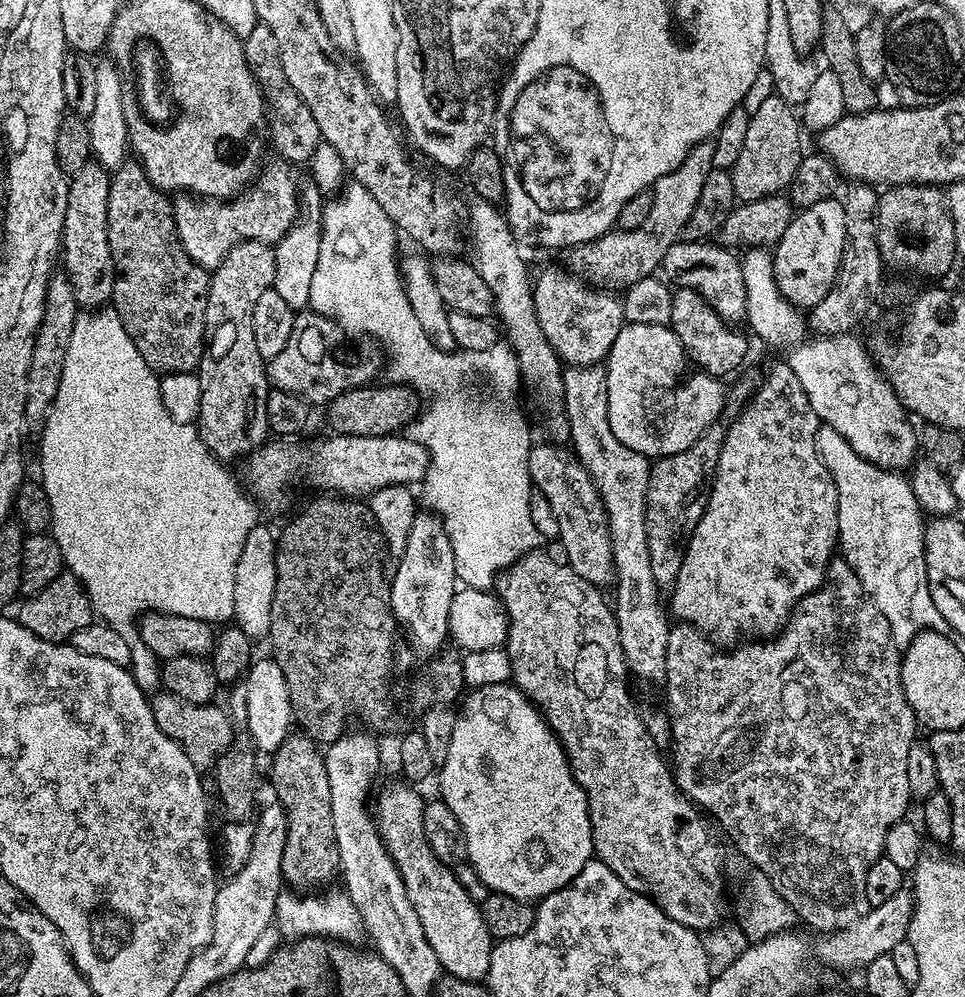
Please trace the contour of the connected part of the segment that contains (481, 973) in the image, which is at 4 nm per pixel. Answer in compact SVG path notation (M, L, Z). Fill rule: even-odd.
M399 783L386 785L380 797L377 800L375 797L374 819L382 842L406 886L406 898L410 898L410 906L414 906L414 914L418 914L418 922L422 922L419 935L428 943L429 950L436 955L447 975L483 981L490 970L494 941L490 930L486 930L477 897L472 897L464 889L463 882L452 873L455 871L442 863L434 850L430 850L430 842L426 842L426 830L422 826L425 797L420 797L411 783Z

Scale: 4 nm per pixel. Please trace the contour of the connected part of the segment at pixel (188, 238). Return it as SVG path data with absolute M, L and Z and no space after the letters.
M275 163L268 169L265 167L235 198L180 198L175 201L176 233L191 260L215 270L234 245L257 240L274 246L292 229L300 215L298 183L287 163Z

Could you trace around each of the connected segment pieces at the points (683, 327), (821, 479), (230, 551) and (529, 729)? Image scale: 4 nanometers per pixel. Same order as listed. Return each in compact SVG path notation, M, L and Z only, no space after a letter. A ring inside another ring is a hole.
M676 288L672 293L672 305L670 306L670 327L678 338L678 342L684 347L689 361L697 369L708 373L712 377L727 378L731 372L736 372L744 364L748 356L749 337L737 330L728 321L717 314L698 294L689 288Z
M780 362L769 370L768 377L758 384L748 403L741 407L733 420L736 421L732 425L729 423L724 433L724 445L718 458L715 477L710 484L708 504L704 508L702 518L694 525L687 537L688 549L685 552L683 549L680 569L670 593L673 612L671 615L673 617L676 615L677 621L694 625L713 641L724 646L731 645L741 638L771 638L783 632L793 608L800 603L800 599L809 596L815 588L819 588L824 583L828 574L828 565L834 559L840 539L838 490L834 486L834 478L830 476L830 470L824 464L824 459L816 451L816 431L820 428L821 422L810 406L810 398L806 398L806 390L802 390L802 382L798 382L798 374L794 374L794 370L790 370L787 362Z
M111 306L77 315L74 334L70 334L70 350L66 350L66 366L62 366L62 382L58 382L58 394L42 427L44 427L44 437L40 440L41 477L39 476L39 479L46 490L46 498L50 498L52 515L50 535L55 538L62 550L65 569L73 576L77 576L86 590L92 603L93 613L103 623L118 630L122 638L126 638L126 646L130 646L130 671L138 686L145 694L155 693L161 687L162 664L144 645L144 639L140 637L138 621L150 612L164 612L182 618L198 618L209 622L231 621L234 614L234 574L238 566L238 554L242 554L242 546L246 544L246 534L250 534L252 527L258 523L257 505L253 497L242 487L241 481L239 479L236 481L224 469L227 467L204 445L197 425L174 422L174 418L170 418L166 406L162 406L157 373L153 372L152 367L144 361L142 354L138 354L138 346L134 346L130 334L126 334L126 326L122 326L122 318Z
M507 682L505 684L498 685L484 685L481 688L469 691L468 694L468 701L465 702L464 709L459 709L456 721L454 722L454 732L450 734L450 748L446 754L446 758L444 759L443 764L439 765L438 768L438 776L440 772L440 792L438 792L439 799L444 800L446 802L446 806L450 806L450 810L454 810L454 818L458 818L458 826L464 835L464 855L466 857L467 863L472 863L472 868L474 871L476 871L477 878L485 884L485 889L491 890L493 892L501 892L510 898L518 898L519 900L526 900L529 902L539 902L543 900L545 896L554 894L559 888L565 888L568 883L580 873L582 866L586 866L588 861L593 859L594 853L592 850L592 827L590 826L590 814L588 813L588 799L582 790L582 786L578 786L578 782L570 770L570 766L568 765L568 756L564 752L564 747L560 745L560 740L554 733L552 733L552 729L549 728L548 723L545 722L538 709L536 709L536 707L532 704L532 701L529 700L519 688Z

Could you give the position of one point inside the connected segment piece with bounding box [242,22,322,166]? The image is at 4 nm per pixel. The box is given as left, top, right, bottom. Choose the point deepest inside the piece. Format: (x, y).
(295, 135)

